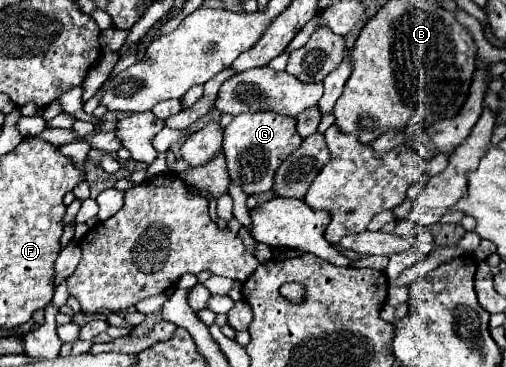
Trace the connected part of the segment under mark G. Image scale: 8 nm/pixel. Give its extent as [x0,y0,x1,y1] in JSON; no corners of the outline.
[223,111,303,195]

